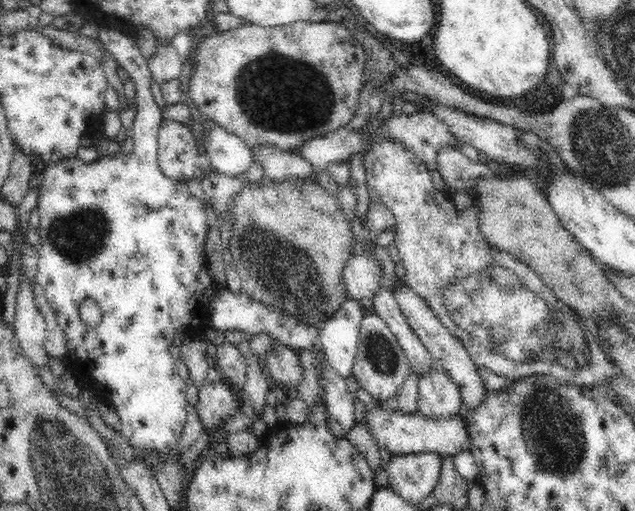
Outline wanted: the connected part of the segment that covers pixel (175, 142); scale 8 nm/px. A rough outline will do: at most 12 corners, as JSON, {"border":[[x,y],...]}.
{"border":[[164,119],[158,162],[167,178],[194,178],[198,141],[186,124]]}

